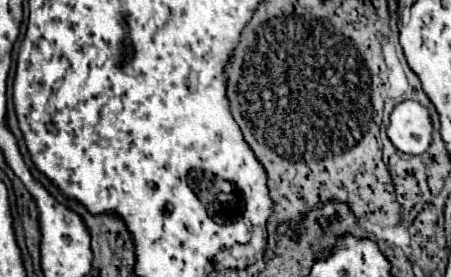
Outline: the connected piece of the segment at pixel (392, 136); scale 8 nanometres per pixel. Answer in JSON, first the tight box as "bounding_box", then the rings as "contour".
{"bounding_box":[387,100,431,154],"contour":[[[405,100],[395,106],[387,126],[387,136],[397,150],[405,154],[423,154],[431,144],[431,132],[431,116],[423,104]]]}

